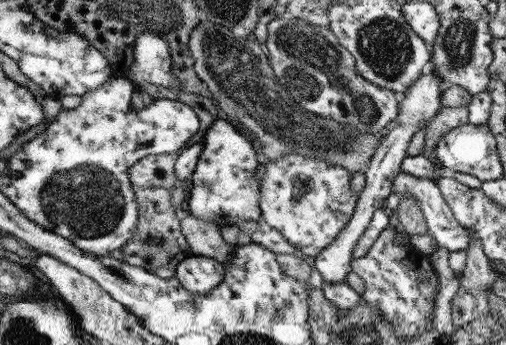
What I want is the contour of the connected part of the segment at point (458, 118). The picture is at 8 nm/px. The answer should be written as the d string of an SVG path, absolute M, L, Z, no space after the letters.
M459 107L455 109L443 108L431 121L429 121L425 136L425 149L423 156L427 157L433 164L437 164L435 159L435 146L441 140L441 137L451 132L461 125L468 124L470 113L468 107Z

